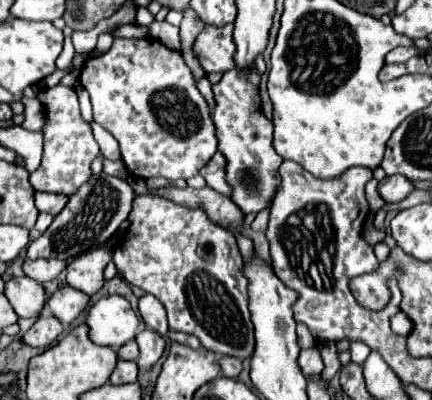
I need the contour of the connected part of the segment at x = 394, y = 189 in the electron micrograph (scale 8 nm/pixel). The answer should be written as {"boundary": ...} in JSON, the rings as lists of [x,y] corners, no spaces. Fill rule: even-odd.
{"boundary":[[[392,175],[386,177],[384,181],[380,181],[378,185],[378,193],[386,203],[400,203],[402,199],[406,199],[410,193],[414,191],[414,185],[410,179],[406,179],[404,175]]]}

